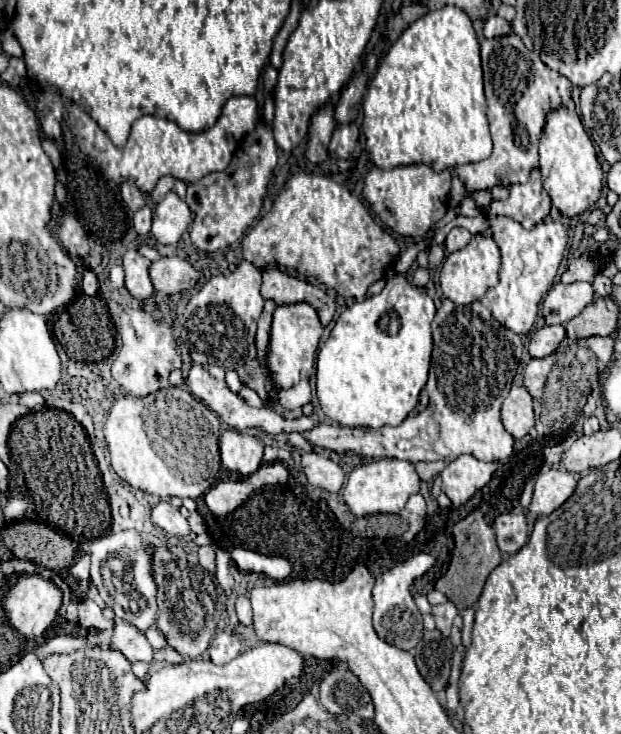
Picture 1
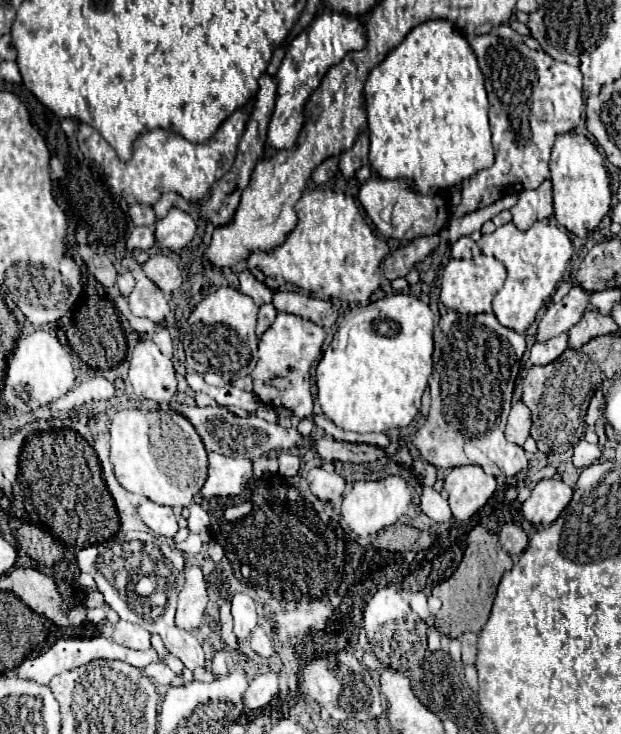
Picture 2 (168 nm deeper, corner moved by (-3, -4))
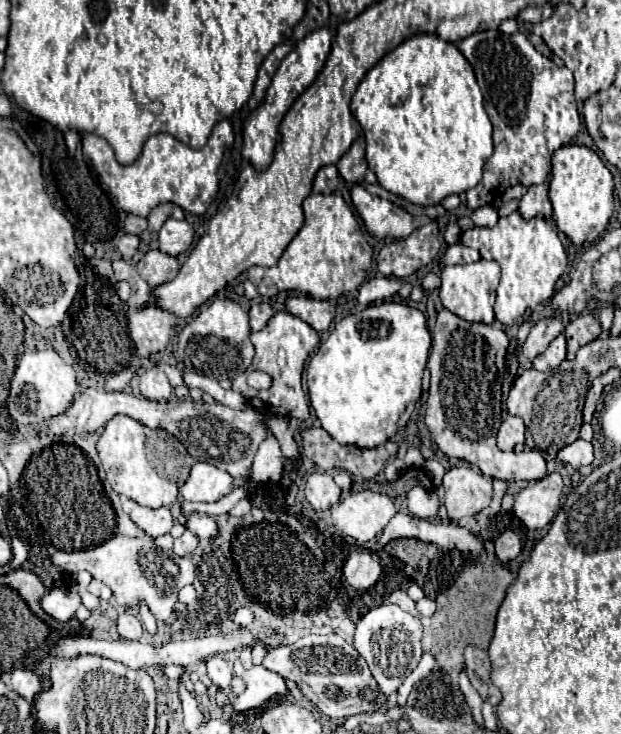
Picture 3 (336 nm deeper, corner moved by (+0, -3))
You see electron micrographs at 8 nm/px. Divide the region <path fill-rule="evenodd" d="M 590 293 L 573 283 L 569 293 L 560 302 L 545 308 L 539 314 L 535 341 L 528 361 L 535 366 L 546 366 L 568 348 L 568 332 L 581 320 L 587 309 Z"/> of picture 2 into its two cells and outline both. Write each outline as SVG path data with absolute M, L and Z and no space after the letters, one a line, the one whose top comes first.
M573 283L569 293L563 296L560 302L545 308L539 314L535 341L542 343L556 338L561 334L568 333L587 309L590 293L580 285Z
M568 333L556 336L547 342L536 341L530 348L528 361L535 366L546 366L564 354L566 348L568 348Z

